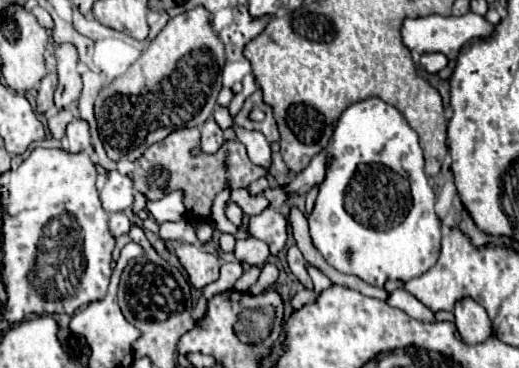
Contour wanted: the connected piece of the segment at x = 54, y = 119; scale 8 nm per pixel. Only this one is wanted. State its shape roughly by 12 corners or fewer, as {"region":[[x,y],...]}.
{"region":[[61,109],[47,119],[51,135],[61,139],[73,121],[69,109]]}

